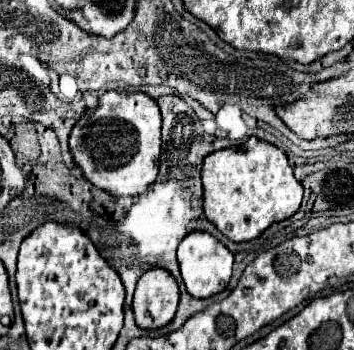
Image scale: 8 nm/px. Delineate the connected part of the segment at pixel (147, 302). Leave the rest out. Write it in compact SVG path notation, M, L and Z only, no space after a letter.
M151 269L139 277L133 297L135 321L141 329L165 327L177 311L179 287L165 269Z

